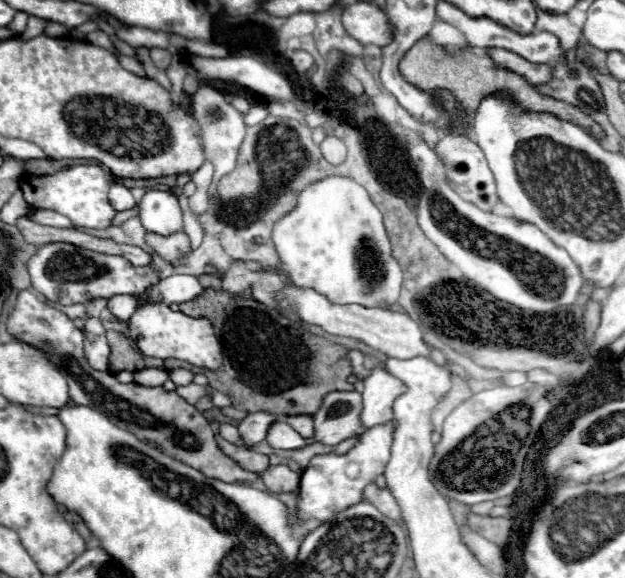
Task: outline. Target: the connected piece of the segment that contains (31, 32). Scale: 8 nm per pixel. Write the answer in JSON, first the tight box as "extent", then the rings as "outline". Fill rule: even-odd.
{"extent":[19,16,45,40],"outline":[[[29,16],[29,20],[27,20],[27,28],[19,34],[19,38],[21,38],[21,40],[31,40],[31,38],[43,34],[43,28],[45,28],[45,20],[35,18],[35,16]]]}

